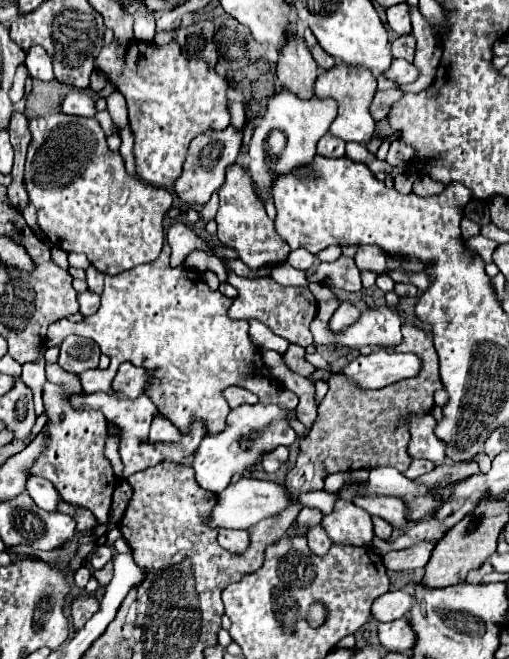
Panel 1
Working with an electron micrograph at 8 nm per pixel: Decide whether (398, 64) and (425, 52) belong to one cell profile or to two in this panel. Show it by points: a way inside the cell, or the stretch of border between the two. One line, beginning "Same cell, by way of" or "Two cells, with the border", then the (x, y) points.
Two cells, with the border (384, 75), (384, 77), (390, 78), (394, 83), (400, 85), (411, 84), (420, 76), (419, 68), (413, 63)

